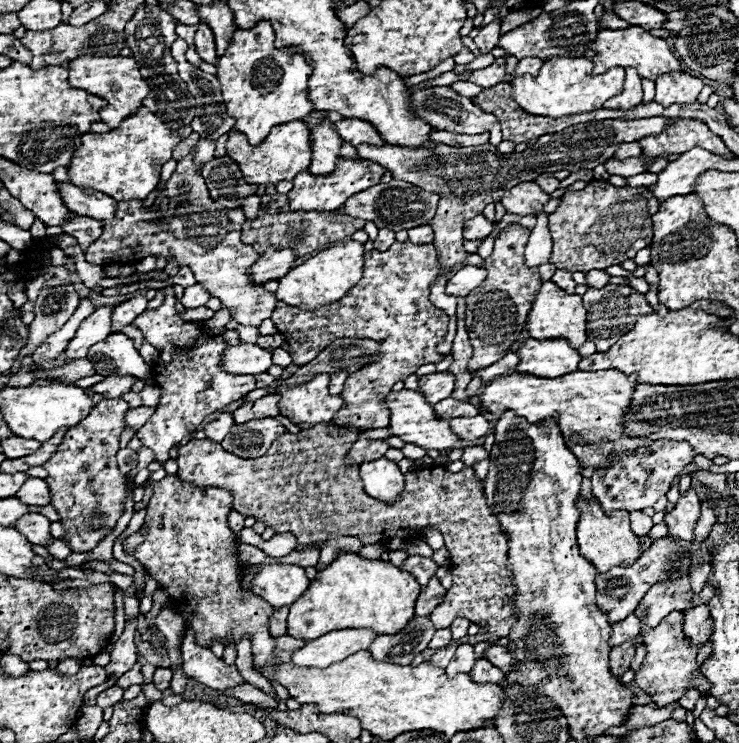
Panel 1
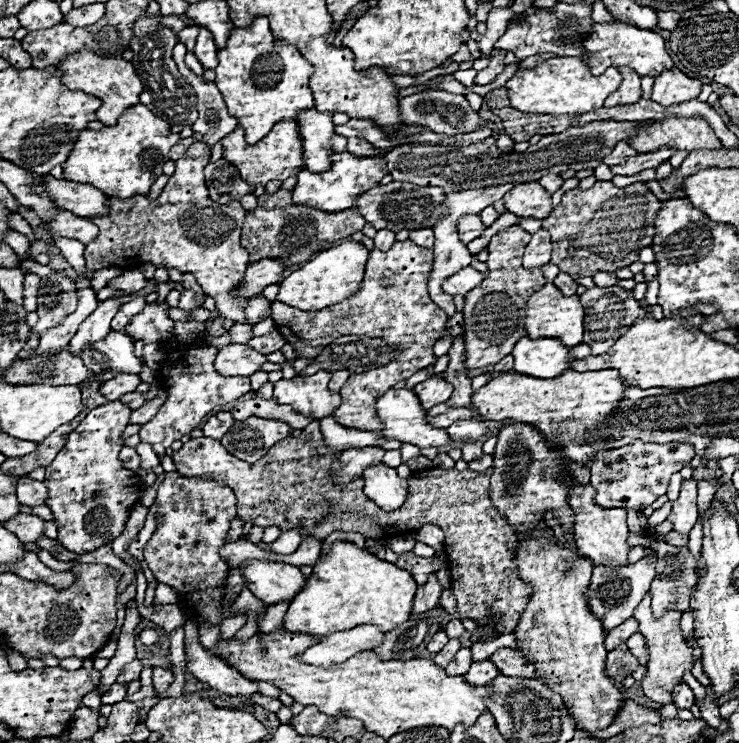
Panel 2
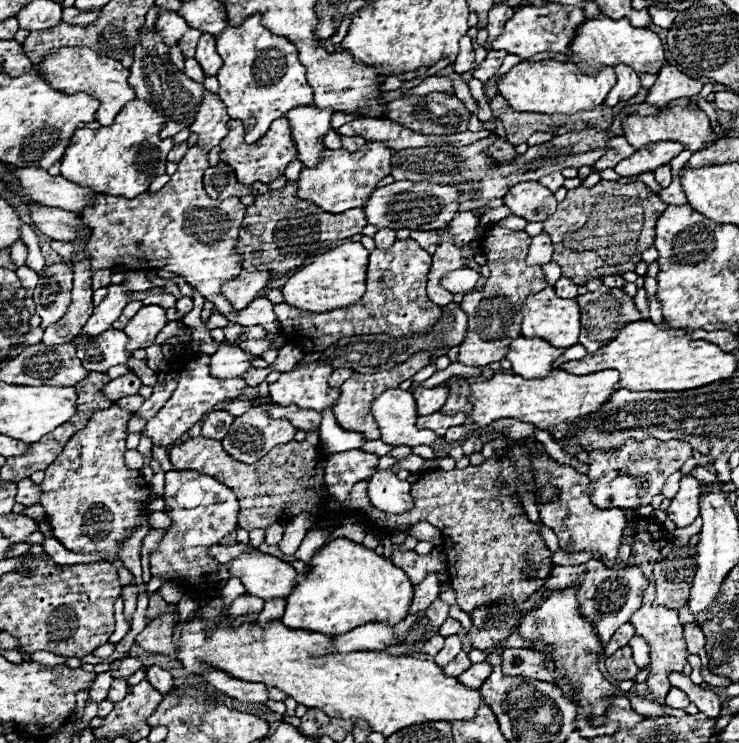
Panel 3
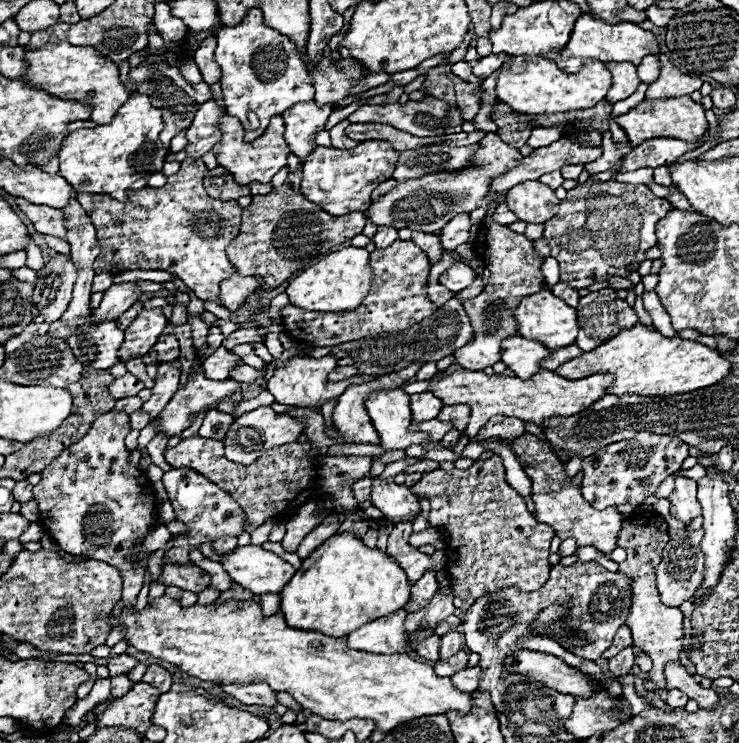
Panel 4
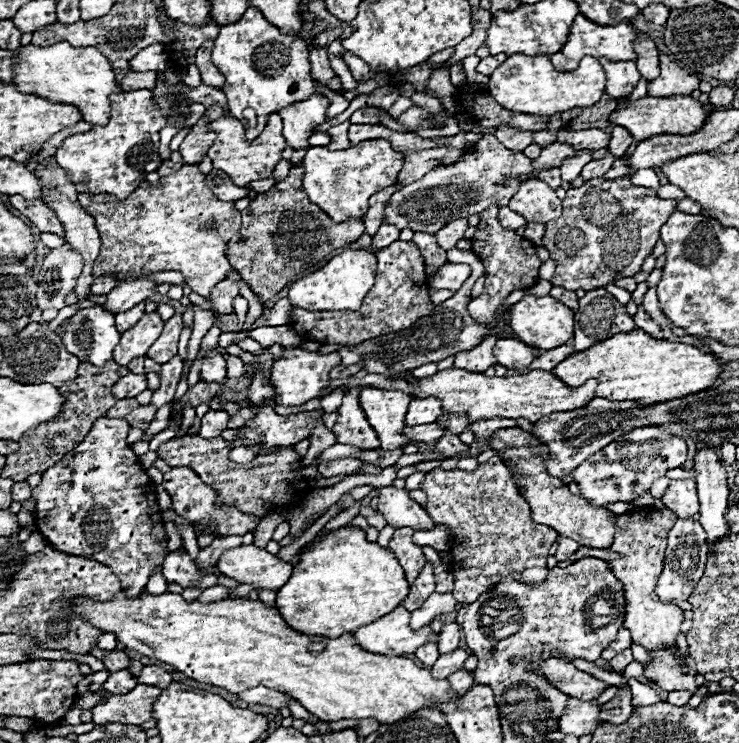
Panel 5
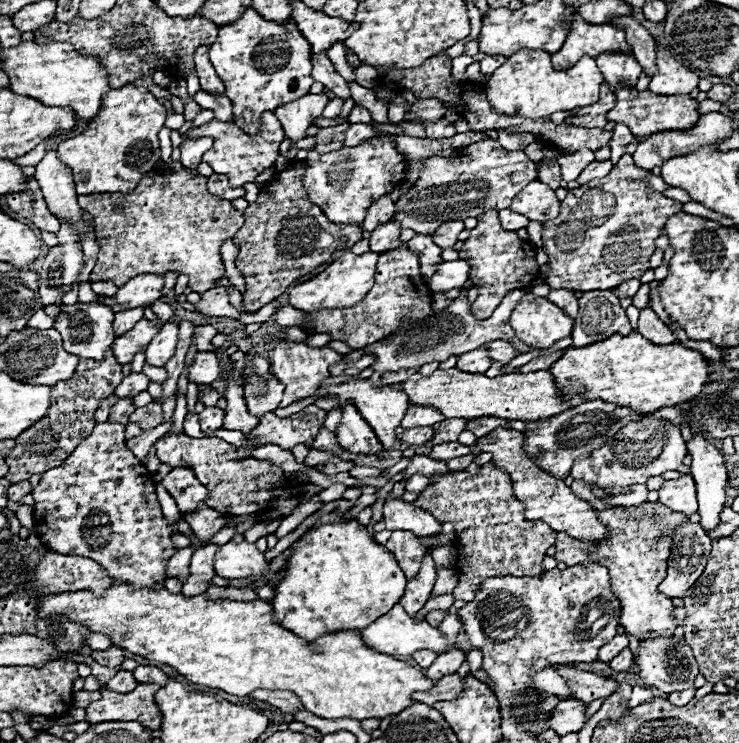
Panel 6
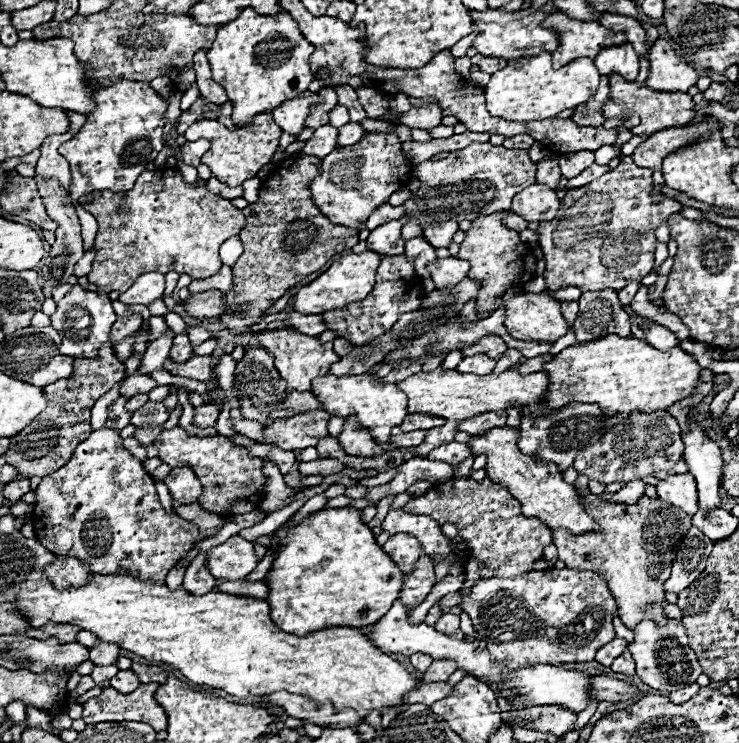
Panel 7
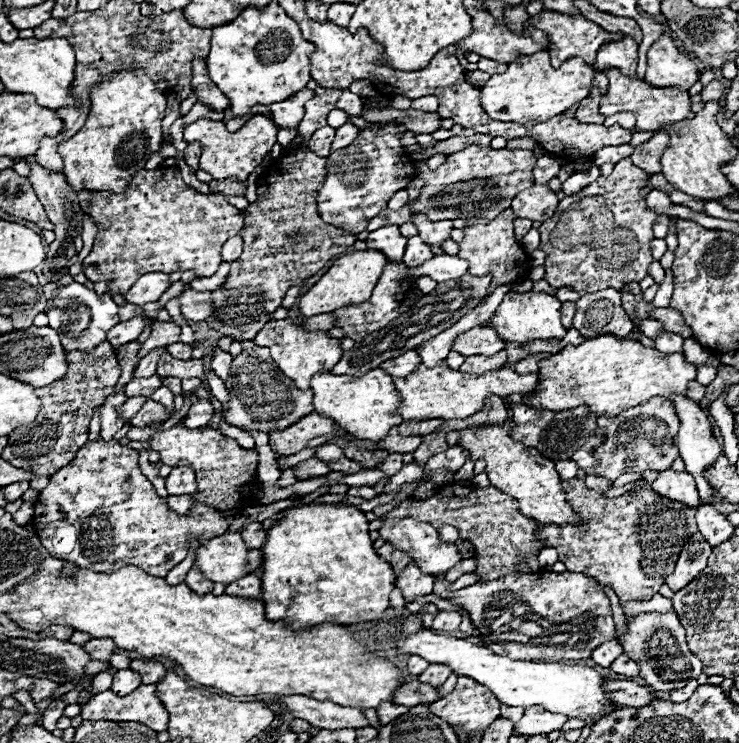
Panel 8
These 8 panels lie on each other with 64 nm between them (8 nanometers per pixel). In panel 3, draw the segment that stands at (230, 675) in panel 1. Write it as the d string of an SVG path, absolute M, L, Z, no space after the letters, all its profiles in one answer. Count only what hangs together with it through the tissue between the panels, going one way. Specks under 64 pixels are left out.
M210 670L204 674L204 678L216 686L220 692L240 700L240 702L246 702L246 704L252 704L252 702L258 702L258 704L264 704L268 700L268 686L266 684L258 684L258 682L242 682L242 680L236 680L236 678L230 678L226 676L224 672L220 670Z

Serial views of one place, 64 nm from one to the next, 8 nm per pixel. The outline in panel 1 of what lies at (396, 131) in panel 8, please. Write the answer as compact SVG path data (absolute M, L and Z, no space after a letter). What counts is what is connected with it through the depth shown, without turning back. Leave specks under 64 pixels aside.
M344 158L338 160L338 168L330 176L310 176L310 172L302 172L294 178L294 188L288 192L292 210L338 210L354 192L362 192L380 182L386 170L372 160L362 158Z

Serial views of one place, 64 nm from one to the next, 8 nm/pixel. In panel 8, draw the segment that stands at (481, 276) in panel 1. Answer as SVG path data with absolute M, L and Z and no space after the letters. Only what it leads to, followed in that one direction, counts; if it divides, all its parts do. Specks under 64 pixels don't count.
M436 254L434 258L426 260L424 264L410 268L408 276L410 280L416 280L420 276L428 276L434 282L446 282L446 280L456 280L462 274L466 274L468 262L458 258L458 256L448 256L448 254Z

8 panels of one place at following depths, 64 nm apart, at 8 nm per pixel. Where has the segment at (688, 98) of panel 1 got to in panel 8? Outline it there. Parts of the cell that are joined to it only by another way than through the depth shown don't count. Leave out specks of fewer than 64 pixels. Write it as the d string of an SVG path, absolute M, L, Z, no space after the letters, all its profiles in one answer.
M660 36L646 52L646 76L644 80L660 88L688 90L698 80L696 64L682 54L670 36Z

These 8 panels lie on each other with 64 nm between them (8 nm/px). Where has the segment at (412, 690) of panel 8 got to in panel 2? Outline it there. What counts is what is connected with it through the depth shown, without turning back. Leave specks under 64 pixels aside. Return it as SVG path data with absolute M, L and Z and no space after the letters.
M484 660L484 662L472 662L470 670L464 674L464 680L472 686L484 686L496 676L498 676L498 668L494 668L490 660Z

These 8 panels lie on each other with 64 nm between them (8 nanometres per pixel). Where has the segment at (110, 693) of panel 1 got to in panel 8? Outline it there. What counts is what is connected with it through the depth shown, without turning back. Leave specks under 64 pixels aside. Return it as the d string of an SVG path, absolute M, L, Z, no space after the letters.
M126 668L126 670L118 670L118 674L114 676L114 682L112 682L112 692L116 692L118 696L126 696L130 692L134 692L134 688L138 688L142 684L140 680L140 674Z

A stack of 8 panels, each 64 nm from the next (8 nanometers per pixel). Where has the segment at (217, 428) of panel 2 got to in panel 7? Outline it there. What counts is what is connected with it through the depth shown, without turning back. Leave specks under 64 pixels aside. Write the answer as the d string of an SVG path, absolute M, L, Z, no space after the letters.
M202 404L202 406L196 406L194 408L194 420L192 424L194 426L200 426L200 428L212 428L216 426L216 420L218 420L218 408L214 404Z

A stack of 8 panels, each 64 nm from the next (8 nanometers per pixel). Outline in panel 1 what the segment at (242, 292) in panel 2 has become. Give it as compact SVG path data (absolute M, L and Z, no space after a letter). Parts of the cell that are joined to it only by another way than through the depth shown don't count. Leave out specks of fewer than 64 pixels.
M270 246L262 254L262 258L250 268L250 276L252 276L254 284L266 284L270 280L280 280L292 268L294 260L296 260L296 256L290 248L276 250Z

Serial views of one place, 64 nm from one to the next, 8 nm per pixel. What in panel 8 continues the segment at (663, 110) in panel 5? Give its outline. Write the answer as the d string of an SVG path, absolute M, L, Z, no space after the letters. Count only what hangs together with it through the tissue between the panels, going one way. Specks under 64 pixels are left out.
M610 68L602 70L608 76L608 90L606 96L600 100L600 112L604 116L616 114L616 112L634 112L636 114L636 130L660 130L664 124L690 120L694 112L690 110L690 96L688 92L682 92L682 88L654 88L646 84L638 74L634 76L622 76L622 72Z

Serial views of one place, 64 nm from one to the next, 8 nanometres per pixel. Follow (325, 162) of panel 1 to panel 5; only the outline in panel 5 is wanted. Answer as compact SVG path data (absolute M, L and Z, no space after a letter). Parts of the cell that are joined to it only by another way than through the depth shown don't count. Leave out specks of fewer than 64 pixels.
M314 94L314 96L310 96L310 100L302 100L298 104L292 104L290 108L282 108L282 112L278 112L284 122L286 142L294 150L308 146L312 128L326 120L328 104L330 104L330 100L326 96Z

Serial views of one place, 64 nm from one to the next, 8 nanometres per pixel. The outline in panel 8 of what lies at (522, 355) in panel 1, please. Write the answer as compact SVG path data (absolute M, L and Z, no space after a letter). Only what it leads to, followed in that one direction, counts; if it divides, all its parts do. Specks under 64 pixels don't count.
M476 326L476 328L470 328L462 334L458 334L452 344L452 350L460 352L464 356L474 356L474 354L494 356L496 352L500 352L504 348L506 348L506 344L496 336L496 332L492 328L484 328L484 326Z

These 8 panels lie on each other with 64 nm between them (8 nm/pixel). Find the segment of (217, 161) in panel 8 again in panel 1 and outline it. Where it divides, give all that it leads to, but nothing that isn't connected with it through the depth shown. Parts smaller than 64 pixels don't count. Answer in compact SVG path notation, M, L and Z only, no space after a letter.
M302 120L278 124L278 128L272 128L270 136L258 146L250 146L246 136L240 132L230 132L226 140L226 154L242 168L244 180L250 184L274 184L280 180L292 180L296 174L306 172L310 166L310 128Z

